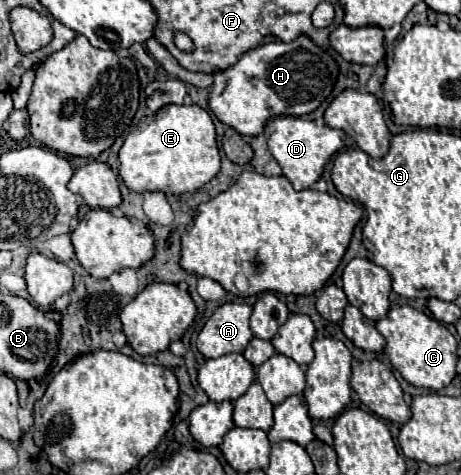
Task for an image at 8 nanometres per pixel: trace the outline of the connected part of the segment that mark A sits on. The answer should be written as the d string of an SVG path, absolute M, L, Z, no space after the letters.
M223 304L205 322L197 336L197 350L205 358L219 358L229 352L243 352L253 338L249 330L251 306L247 304Z

